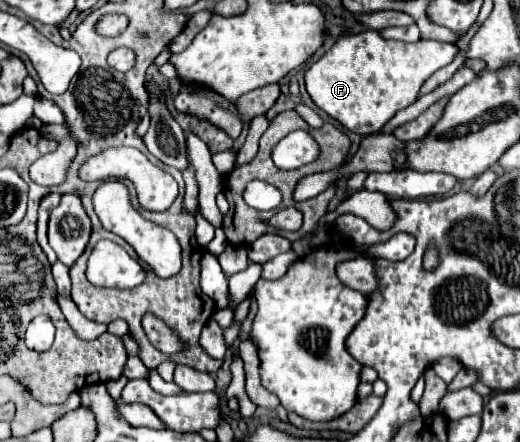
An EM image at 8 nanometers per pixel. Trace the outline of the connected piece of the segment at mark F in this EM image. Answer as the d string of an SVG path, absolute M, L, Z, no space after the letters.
M366 30L340 38L320 60L316 60L304 74L306 90L314 104L342 126L360 136L370 136L376 134L398 110L414 104L420 86L436 70L448 66L458 52L458 46L448 42L418 40L408 44L400 40L384 40L378 32Z

